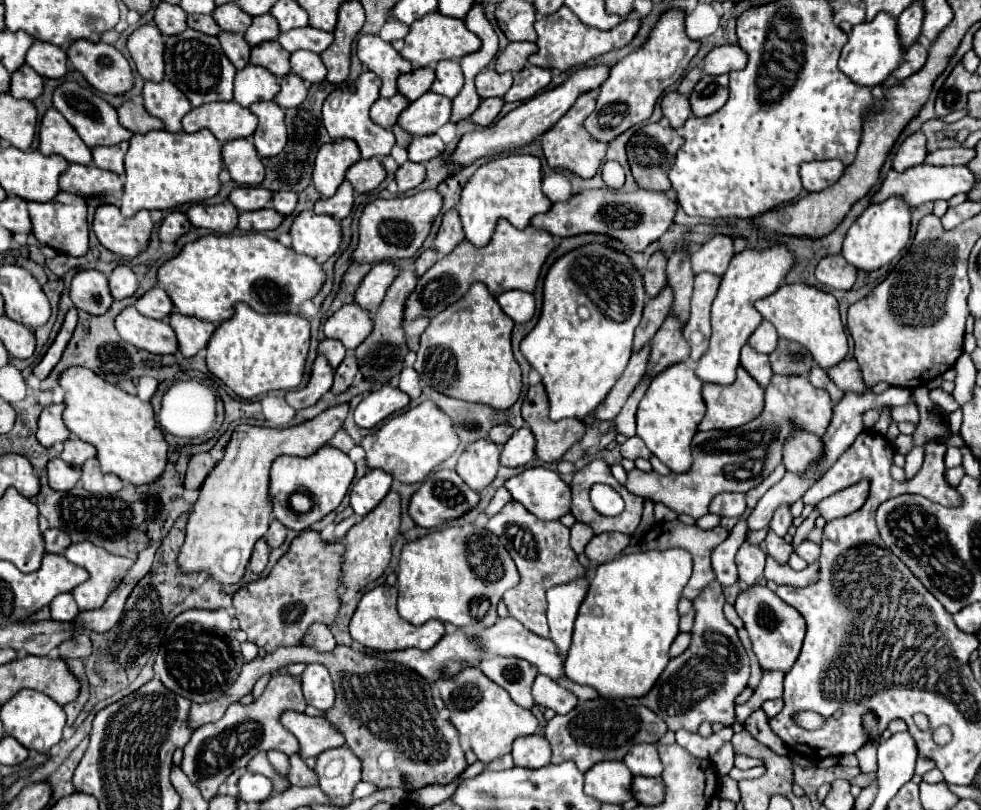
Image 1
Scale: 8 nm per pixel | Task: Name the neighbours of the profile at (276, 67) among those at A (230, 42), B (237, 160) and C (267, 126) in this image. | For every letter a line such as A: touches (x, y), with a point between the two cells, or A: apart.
A: touches (250, 55)
B: apart
C: apart

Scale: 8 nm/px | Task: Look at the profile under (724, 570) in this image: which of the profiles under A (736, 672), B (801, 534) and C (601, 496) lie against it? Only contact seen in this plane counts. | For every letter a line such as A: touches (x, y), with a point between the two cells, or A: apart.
A: touches (719, 584)
B: apart
C: apart

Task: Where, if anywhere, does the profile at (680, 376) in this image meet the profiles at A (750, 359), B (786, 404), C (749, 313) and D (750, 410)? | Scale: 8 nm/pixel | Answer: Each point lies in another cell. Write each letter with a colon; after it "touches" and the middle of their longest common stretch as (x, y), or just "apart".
A: apart
B: touches (691, 455)
C: touches (696, 375)
D: touches (705, 407)

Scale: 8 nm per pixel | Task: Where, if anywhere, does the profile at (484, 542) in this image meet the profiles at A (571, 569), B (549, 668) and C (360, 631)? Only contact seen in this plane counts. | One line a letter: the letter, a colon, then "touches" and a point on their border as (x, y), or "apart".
A: touches (511, 559)
B: touches (487, 627)
C: touches (406, 619)

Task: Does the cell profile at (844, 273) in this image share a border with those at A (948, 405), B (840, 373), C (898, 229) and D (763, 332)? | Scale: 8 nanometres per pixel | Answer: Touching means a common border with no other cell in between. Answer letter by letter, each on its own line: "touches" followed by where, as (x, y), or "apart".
A: apart
B: apart
C: touches (849, 262)
D: apart

